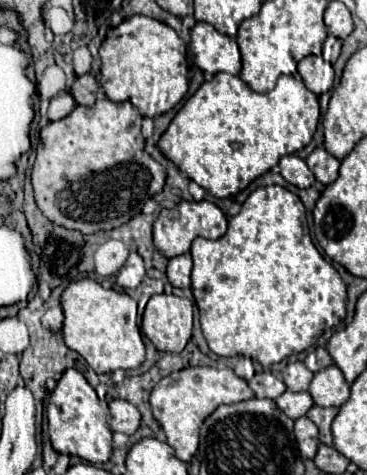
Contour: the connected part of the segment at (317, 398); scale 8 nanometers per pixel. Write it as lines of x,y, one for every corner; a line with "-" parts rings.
333,364
315,374
309,392
317,406
341,406
349,398
349,384
343,372

